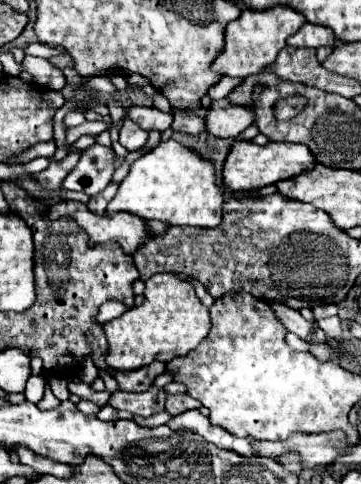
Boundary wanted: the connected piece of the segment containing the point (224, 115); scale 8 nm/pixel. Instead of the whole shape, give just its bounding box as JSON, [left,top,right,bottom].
[204,98,254,138]

